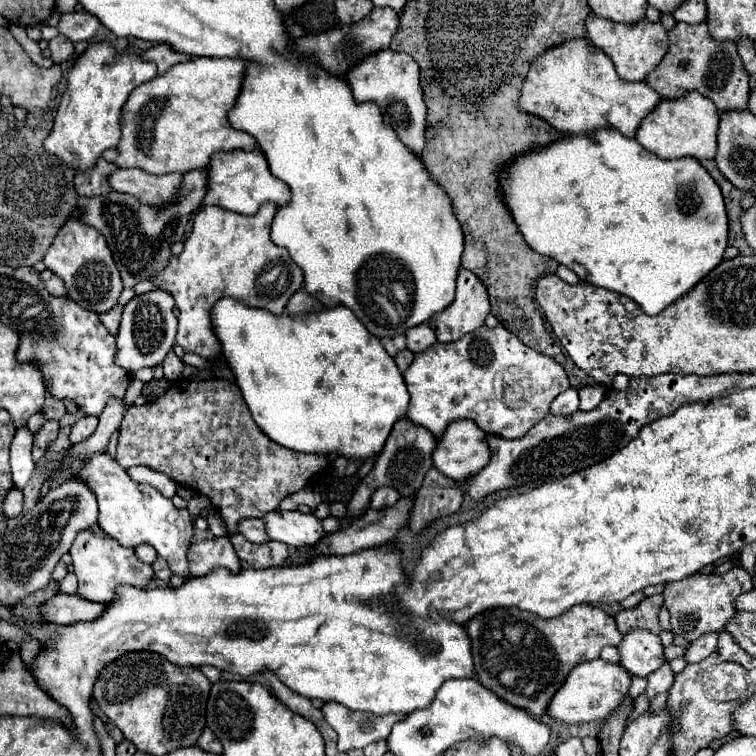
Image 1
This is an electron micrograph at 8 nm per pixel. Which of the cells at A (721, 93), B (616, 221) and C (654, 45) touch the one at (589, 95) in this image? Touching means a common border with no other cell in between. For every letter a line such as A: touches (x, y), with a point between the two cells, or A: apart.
A: touches (653, 89)
B: touches (601, 127)
C: touches (612, 62)

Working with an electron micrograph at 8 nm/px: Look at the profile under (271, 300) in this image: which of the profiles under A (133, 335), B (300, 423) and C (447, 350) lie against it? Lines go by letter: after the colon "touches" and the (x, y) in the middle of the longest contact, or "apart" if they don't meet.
A: touches (170, 294)
B: touches (242, 303)
C: apart

